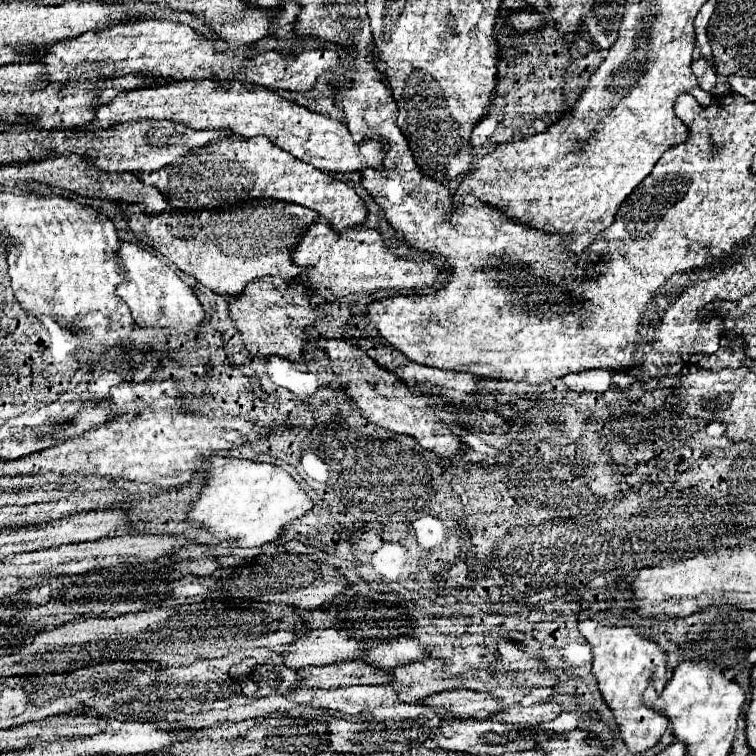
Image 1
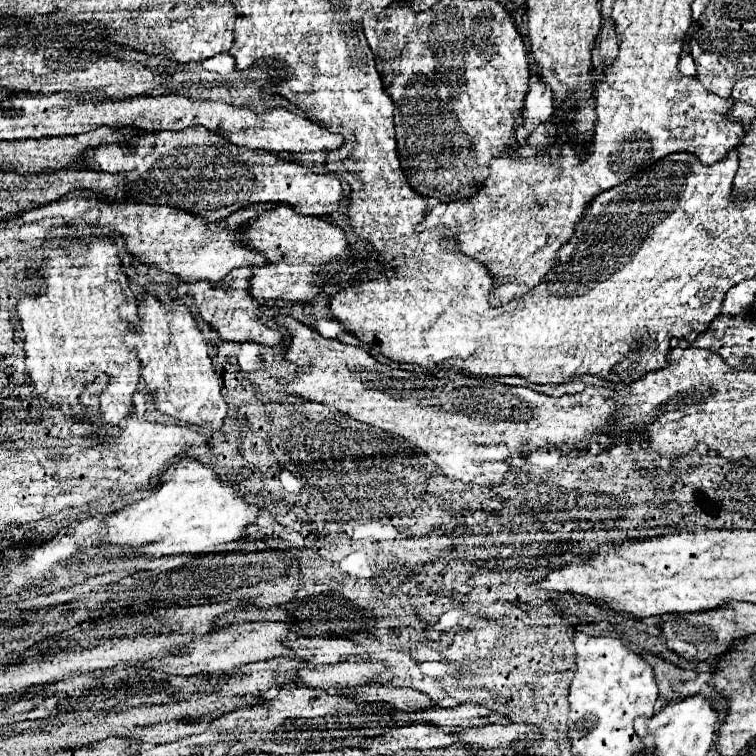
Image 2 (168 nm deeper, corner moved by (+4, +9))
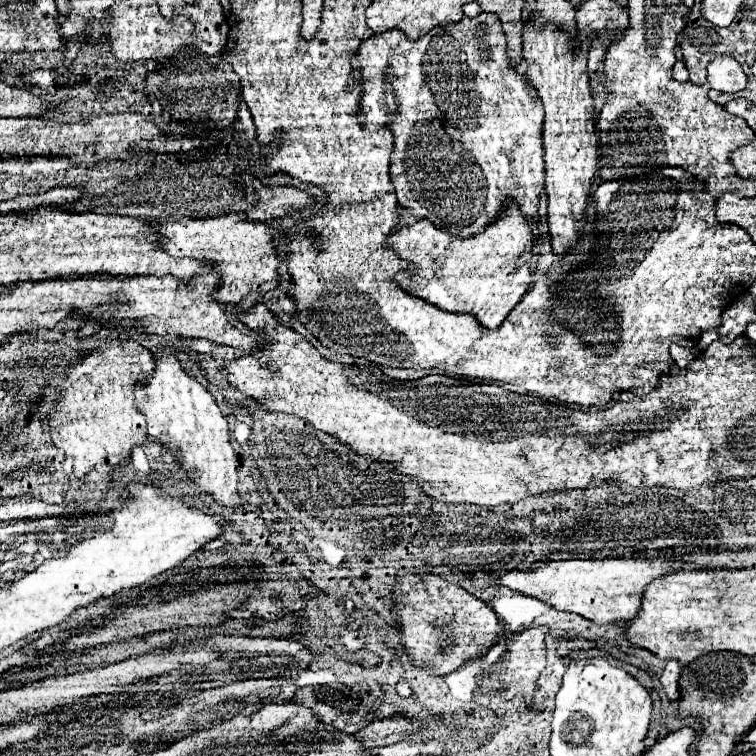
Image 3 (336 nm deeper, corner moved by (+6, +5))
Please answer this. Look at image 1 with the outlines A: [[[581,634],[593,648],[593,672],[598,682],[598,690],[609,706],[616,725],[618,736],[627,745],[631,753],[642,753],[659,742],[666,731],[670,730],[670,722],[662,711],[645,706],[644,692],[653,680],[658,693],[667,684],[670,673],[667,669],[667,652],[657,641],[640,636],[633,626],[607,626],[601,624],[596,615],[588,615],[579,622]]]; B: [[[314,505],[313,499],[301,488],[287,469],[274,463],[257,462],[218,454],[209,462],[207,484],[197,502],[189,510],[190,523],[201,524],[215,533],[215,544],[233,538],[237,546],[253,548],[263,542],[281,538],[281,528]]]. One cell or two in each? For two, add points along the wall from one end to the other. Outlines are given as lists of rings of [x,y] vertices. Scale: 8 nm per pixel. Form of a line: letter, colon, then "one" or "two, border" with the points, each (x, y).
A: one
B: one

